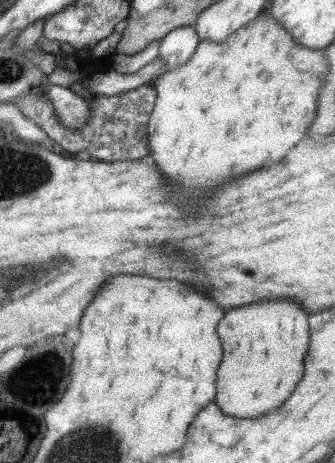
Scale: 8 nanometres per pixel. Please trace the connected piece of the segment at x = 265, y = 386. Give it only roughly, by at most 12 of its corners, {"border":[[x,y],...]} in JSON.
{"border":[[289,299],[224,312],[214,402],[255,419],[304,373],[307,316]]}

